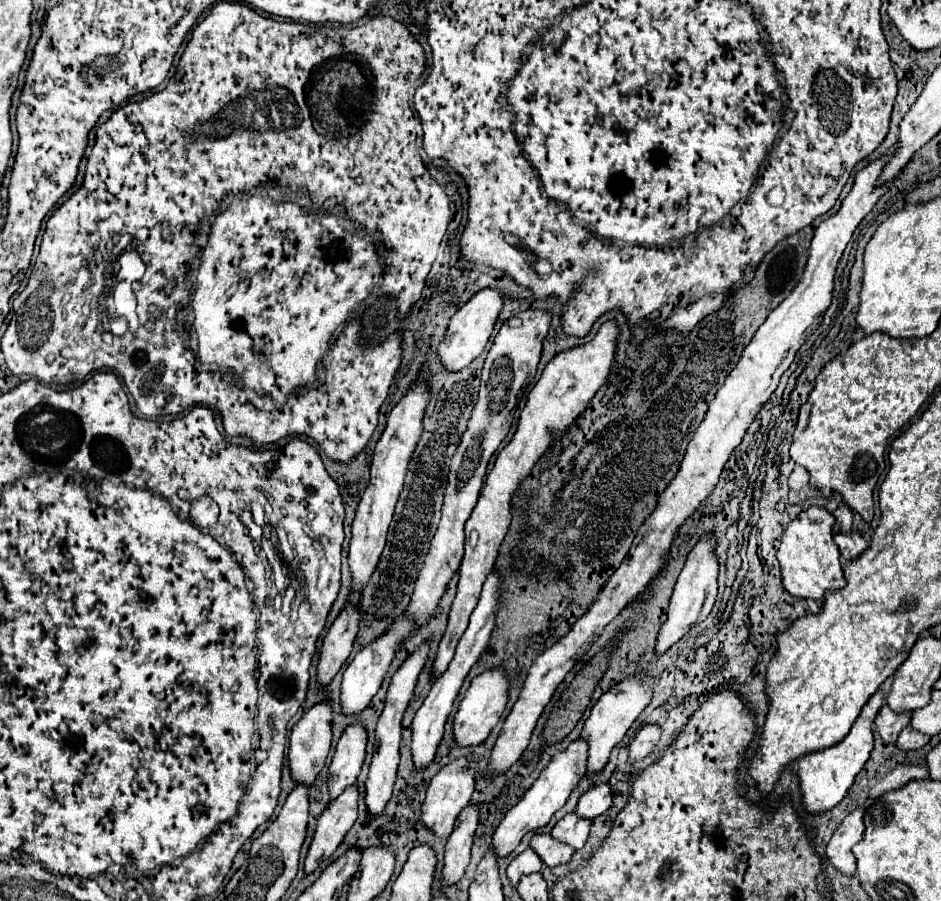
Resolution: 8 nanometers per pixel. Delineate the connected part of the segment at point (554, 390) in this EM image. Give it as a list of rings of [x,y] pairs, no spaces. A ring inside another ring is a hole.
[[[608,319],[598,329],[596,337],[584,345],[576,345],[568,351],[562,351],[554,355],[554,359],[546,365],[542,371],[542,377],[534,385],[534,389],[528,395],[526,407],[522,409],[518,429],[512,437],[512,441],[498,453],[498,459],[494,463],[494,469],[486,477],[486,485],[482,487],[480,499],[466,521],[466,553],[460,565],[460,581],[458,581],[458,593],[452,603],[450,619],[446,635],[440,641],[438,655],[434,661],[434,675],[446,671],[454,649],[464,635],[468,627],[468,617],[478,605],[482,585],[488,577],[488,573],[494,569],[494,561],[500,551],[500,543],[508,533],[508,527],[512,523],[512,497],[520,489],[520,483],[532,473],[534,465],[540,461],[540,457],[550,449],[550,443],[558,439],[558,435],[564,435],[570,429],[570,423],[578,419],[578,415],[590,407],[590,399],[600,391],[610,375],[610,367],[614,365],[616,355],[616,341],[618,341],[618,321]]]

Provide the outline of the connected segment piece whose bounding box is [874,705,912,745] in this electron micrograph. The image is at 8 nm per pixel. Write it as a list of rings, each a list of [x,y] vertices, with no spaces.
[[[884,705],[884,707],[880,709],[874,725],[876,725],[880,737],[882,737],[886,743],[896,745],[900,731],[910,723],[910,719],[912,719],[912,717],[910,717],[908,713],[894,713],[894,711],[890,711],[890,707]]]

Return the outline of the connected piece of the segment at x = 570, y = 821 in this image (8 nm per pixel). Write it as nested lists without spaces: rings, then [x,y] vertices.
[[[576,811],[568,813],[566,817],[562,817],[554,829],[552,829],[552,835],[562,841],[562,843],[568,843],[572,845],[574,849],[582,849],[586,839],[588,839],[588,833],[590,833],[590,827],[592,827],[592,819],[578,819]]]

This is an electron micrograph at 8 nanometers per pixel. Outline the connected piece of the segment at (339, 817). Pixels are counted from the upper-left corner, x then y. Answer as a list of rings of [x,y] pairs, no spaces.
[[[350,785],[318,817],[316,833],[314,833],[314,839],[306,857],[306,865],[304,865],[306,873],[312,873],[314,869],[318,869],[318,865],[324,859],[328,859],[336,851],[336,847],[342,843],[348,829],[356,821],[358,797],[360,797],[358,787]]]

